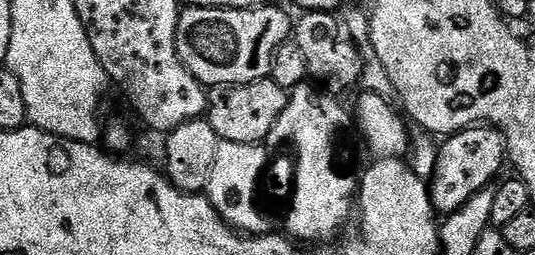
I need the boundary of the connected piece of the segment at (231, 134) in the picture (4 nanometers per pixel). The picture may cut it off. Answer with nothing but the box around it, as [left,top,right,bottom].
[207,77,290,146]

